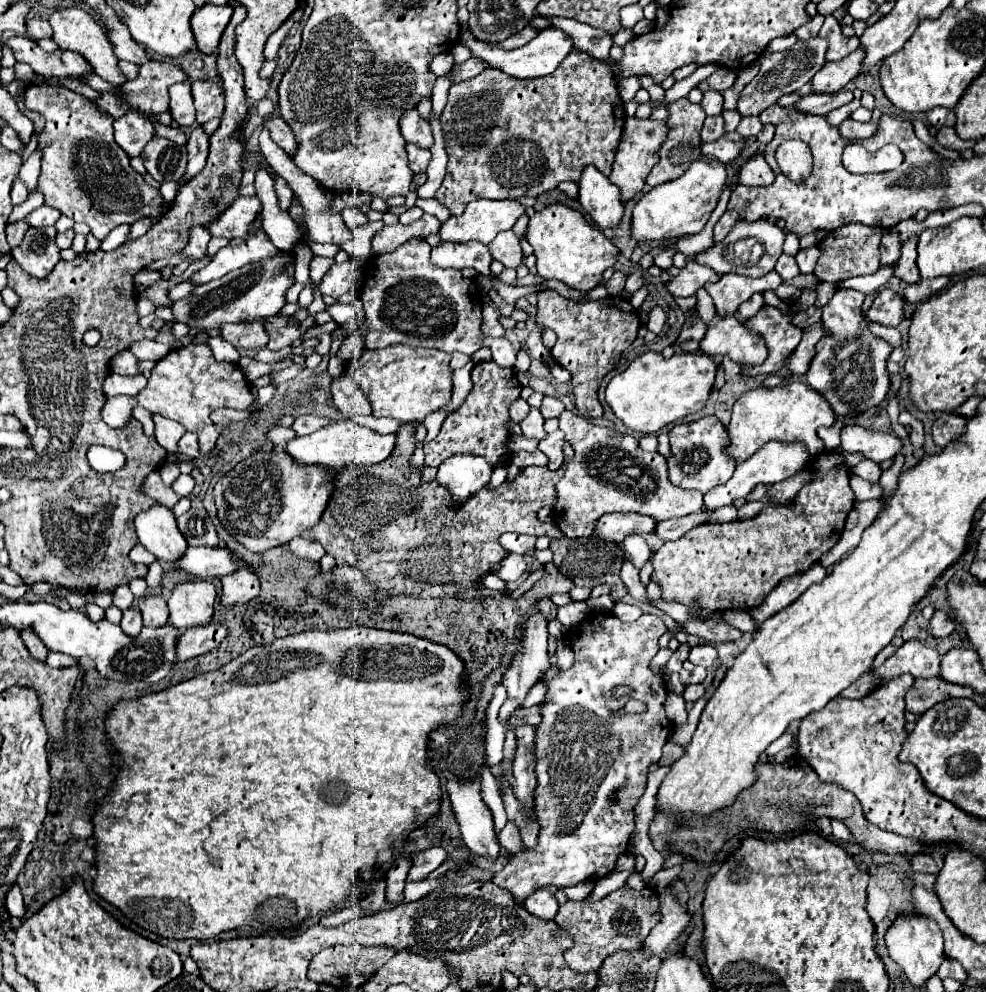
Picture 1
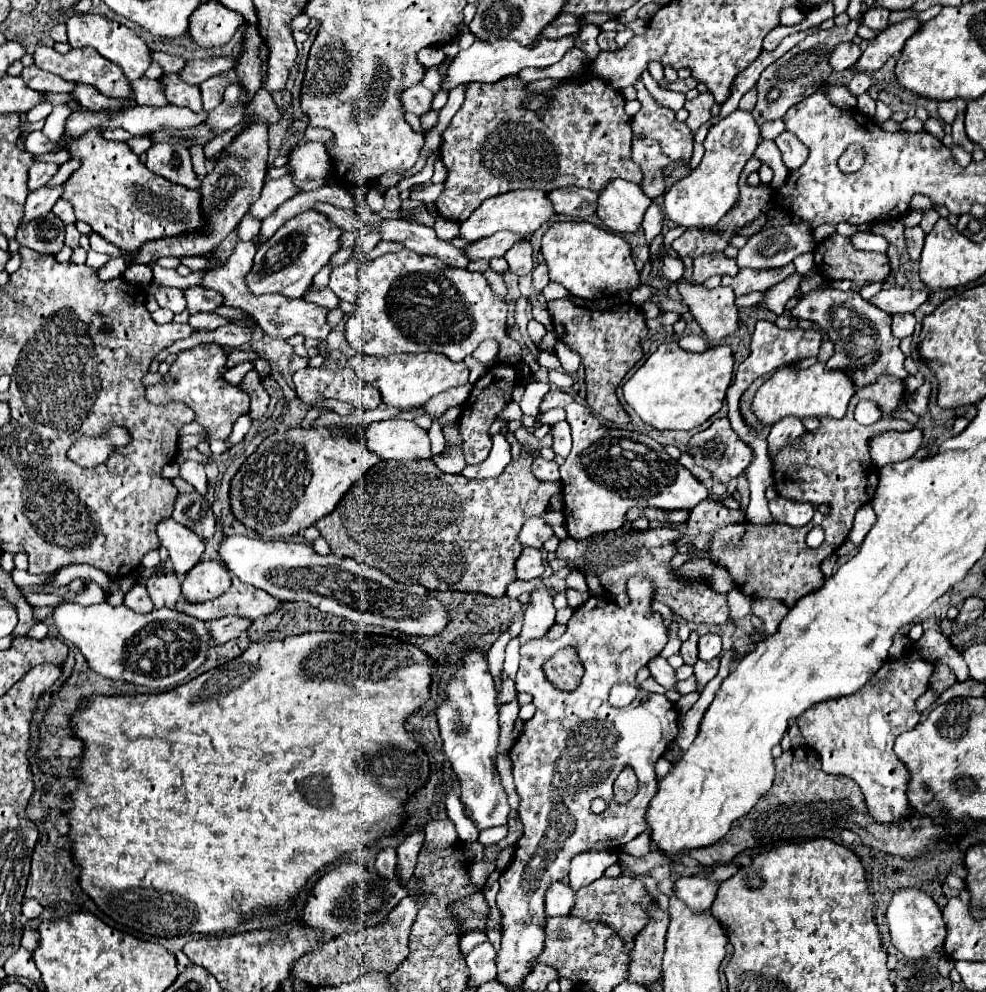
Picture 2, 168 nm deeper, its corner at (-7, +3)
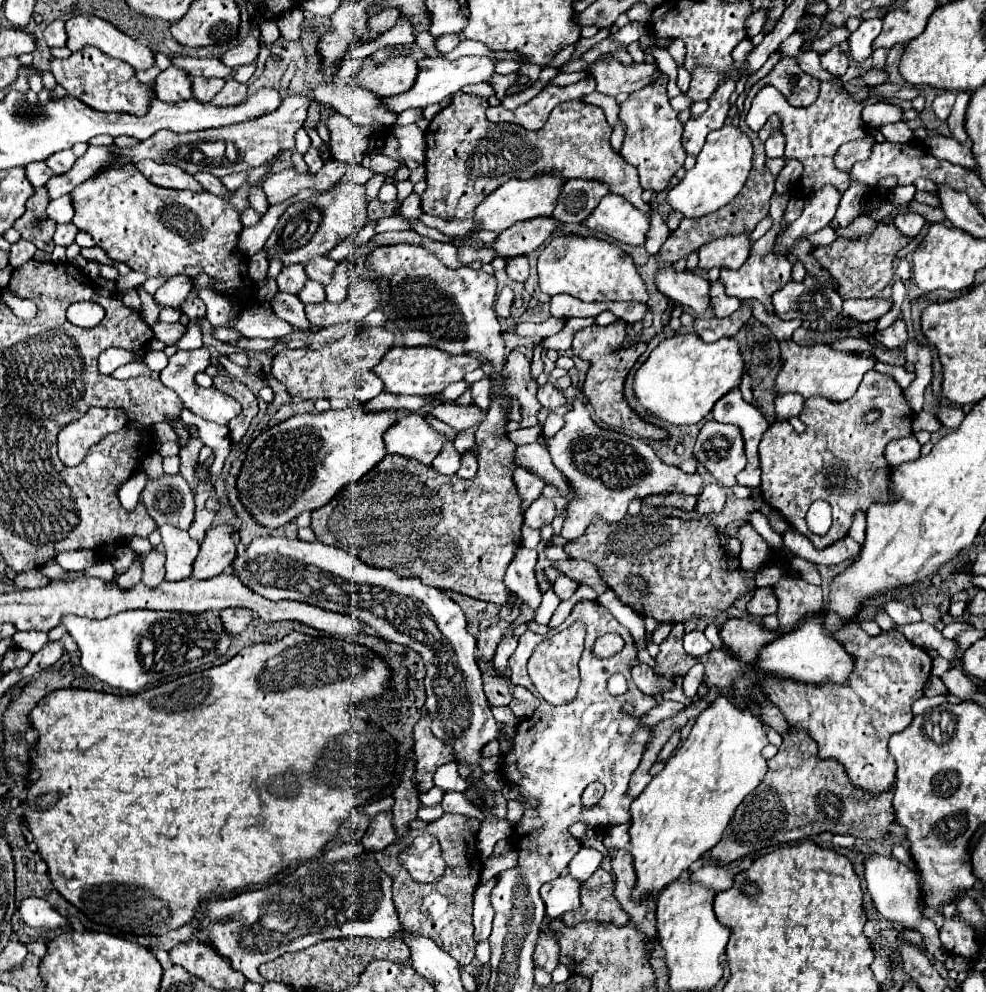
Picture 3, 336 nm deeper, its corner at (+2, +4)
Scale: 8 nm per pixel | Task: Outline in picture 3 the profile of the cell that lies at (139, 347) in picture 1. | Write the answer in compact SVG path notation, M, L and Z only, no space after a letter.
M132 362L132 364L120 366L118 370L112 372L112 376L118 378L118 380L126 380L126 378L132 378L132 376L148 376L148 374L150 374L150 370L148 370L148 366L144 362L140 362L140 364Z

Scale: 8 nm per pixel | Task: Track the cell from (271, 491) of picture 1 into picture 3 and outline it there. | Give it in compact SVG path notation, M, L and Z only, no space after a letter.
M350 402L346 408L326 410L326 412L310 412L292 416L264 434L260 434L246 452L240 476L238 476L238 492L242 504L266 528L278 528L286 522L292 522L300 512L318 510L346 484L362 478L370 468L374 468L384 456L384 430L388 430L396 422L396 410L382 410L382 412L368 412L364 404Z

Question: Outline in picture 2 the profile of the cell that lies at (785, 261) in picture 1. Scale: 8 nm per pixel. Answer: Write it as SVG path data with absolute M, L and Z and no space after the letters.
M807 253L807 255L799 255L793 259L793 265L795 265L796 273L799 273L801 277L813 267L813 253Z

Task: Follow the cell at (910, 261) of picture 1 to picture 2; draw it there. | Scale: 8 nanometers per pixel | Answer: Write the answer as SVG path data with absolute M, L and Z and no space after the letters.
M917 225L917 227L911 227L911 229L905 229L905 239L907 239L907 253L909 253L909 259L913 263L919 263L919 257L921 257L921 249L923 249L923 241L925 241L925 233L923 229Z

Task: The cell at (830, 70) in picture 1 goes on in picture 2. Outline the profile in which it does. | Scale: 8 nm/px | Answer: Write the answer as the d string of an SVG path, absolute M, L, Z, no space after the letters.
M905 19L901 23L889 25L885 31L881 31L875 39L869 41L867 49L851 69L855 73L871 73L879 69L891 55L903 49L905 41L917 31L917 27L919 27L917 19Z

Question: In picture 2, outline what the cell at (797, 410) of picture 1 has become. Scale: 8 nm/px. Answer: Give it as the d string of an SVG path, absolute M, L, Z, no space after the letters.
M815 363L813 367L801 371L793 367L785 367L779 369L771 379L767 379L757 389L751 409L763 427L771 427L779 419L789 415L795 415L799 419L807 419L807 417L843 419L847 411L847 403L853 397L853 393L855 393L853 381L841 371L825 371L823 363Z

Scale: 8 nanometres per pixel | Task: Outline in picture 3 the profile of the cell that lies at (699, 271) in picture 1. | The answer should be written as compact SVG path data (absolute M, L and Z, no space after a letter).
M738 234L738 236L724 236L714 242L708 242L700 248L700 268L710 270L714 266L718 268L732 268L738 270L748 254L750 254L750 234Z

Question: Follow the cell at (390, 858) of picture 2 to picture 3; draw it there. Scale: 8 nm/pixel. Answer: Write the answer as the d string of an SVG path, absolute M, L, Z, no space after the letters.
M384 810L370 820L370 826L362 838L362 844L366 850L384 850L394 840L396 840L396 834L392 826L392 814L390 810Z

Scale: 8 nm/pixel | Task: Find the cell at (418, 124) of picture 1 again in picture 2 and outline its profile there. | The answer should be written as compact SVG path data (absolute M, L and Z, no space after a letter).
M421 83L413 85L411 89L401 93L401 103L405 111L411 111L415 115L425 115L431 111L431 103L433 103L433 93L429 89L425 89Z

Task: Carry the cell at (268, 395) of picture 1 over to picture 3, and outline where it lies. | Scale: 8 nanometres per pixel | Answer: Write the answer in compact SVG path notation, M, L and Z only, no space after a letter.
M200 420L198 424L198 440L212 448L212 454L214 454L214 462L212 466L208 468L210 474L214 478L218 478L222 474L222 468L224 468L224 460L226 456L230 454L230 440L228 440L228 428L226 426L218 426L214 422L206 422L206 420Z

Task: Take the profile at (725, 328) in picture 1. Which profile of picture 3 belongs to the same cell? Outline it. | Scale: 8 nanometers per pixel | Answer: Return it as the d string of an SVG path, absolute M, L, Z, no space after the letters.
M664 264L656 272L656 286L666 298L682 304L692 314L704 314L710 310L710 282L702 274L688 270L678 272L672 264Z

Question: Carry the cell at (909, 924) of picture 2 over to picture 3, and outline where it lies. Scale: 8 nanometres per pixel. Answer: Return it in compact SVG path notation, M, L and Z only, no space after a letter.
M868 856L864 860L864 878L874 906L884 918L888 918L892 924L918 930L920 934L938 934L938 928L934 926L934 922L922 916L918 874L912 868L908 868L906 864L902 864L892 856Z

